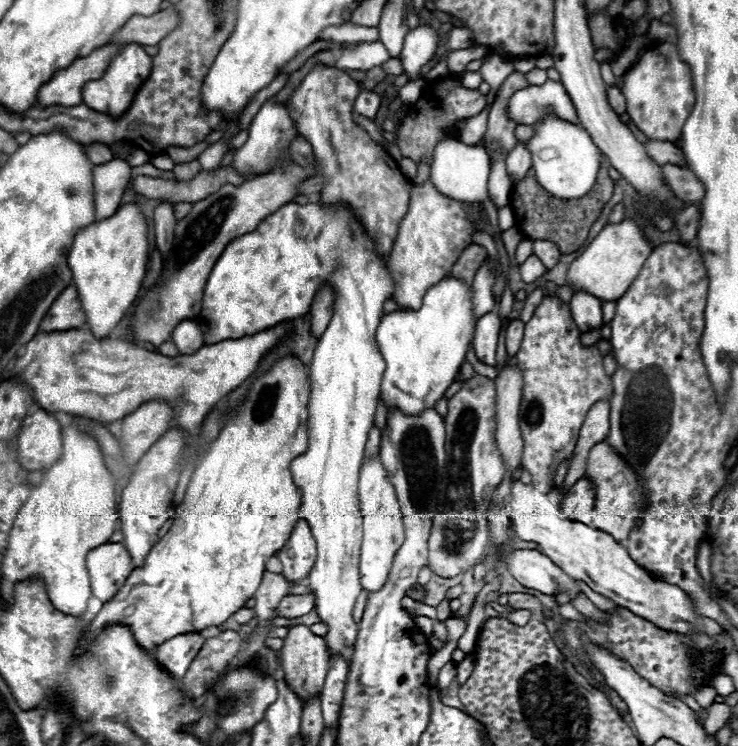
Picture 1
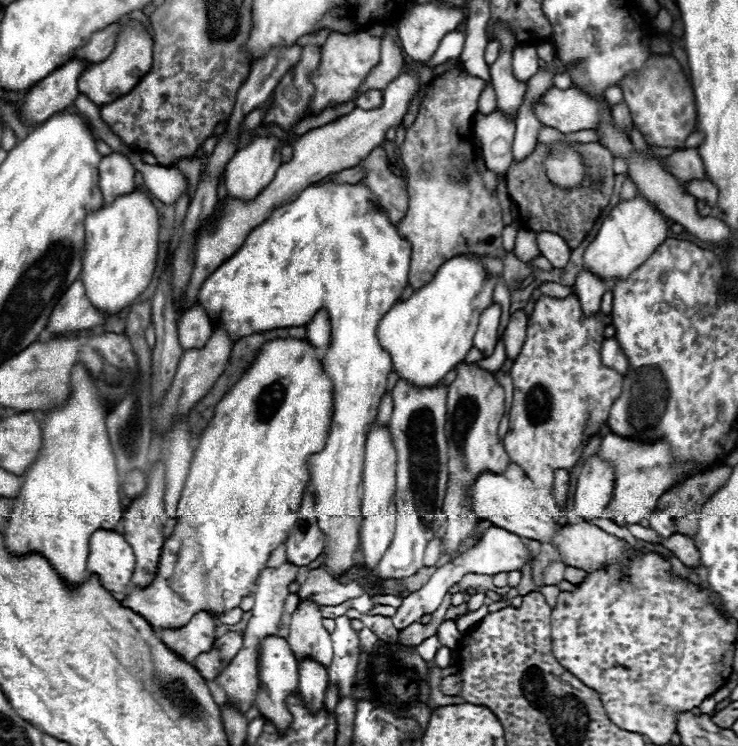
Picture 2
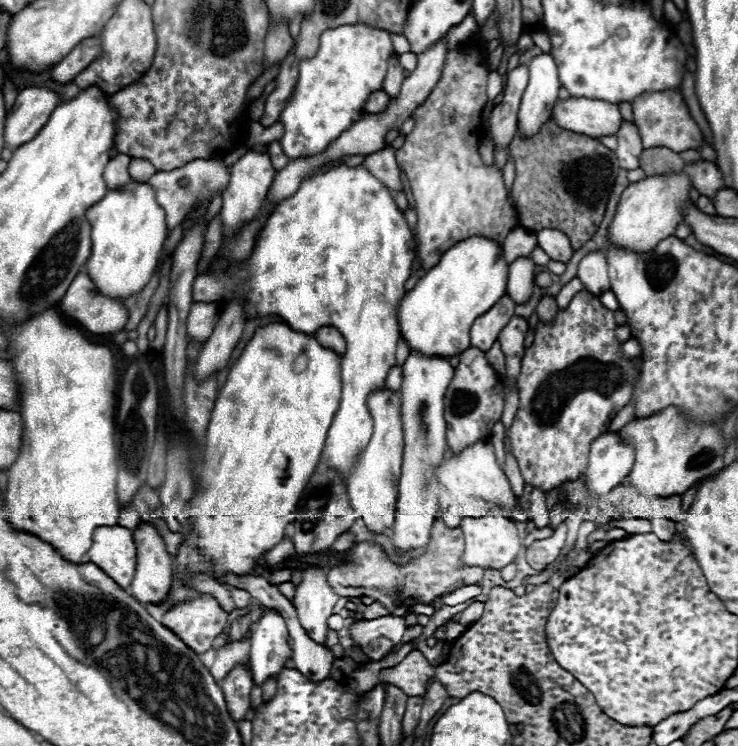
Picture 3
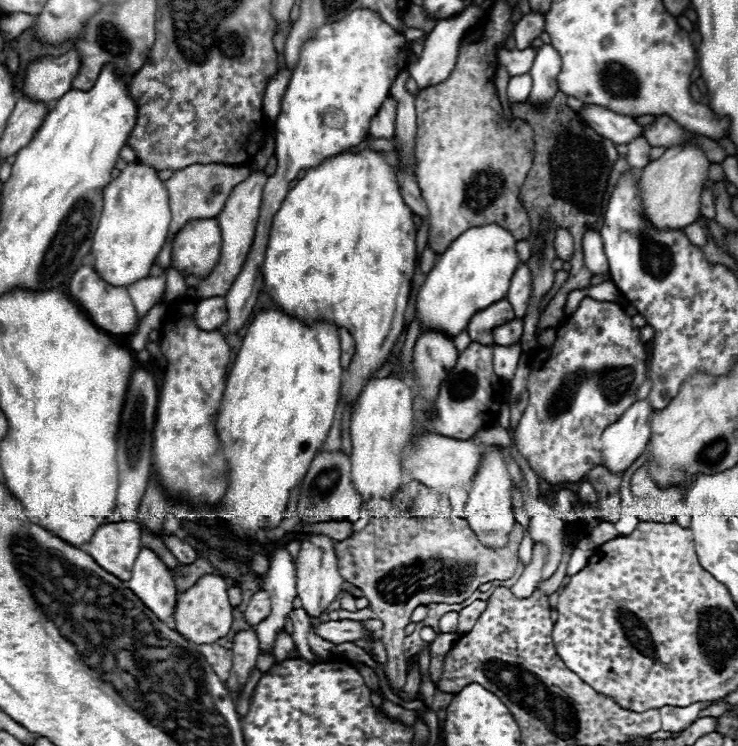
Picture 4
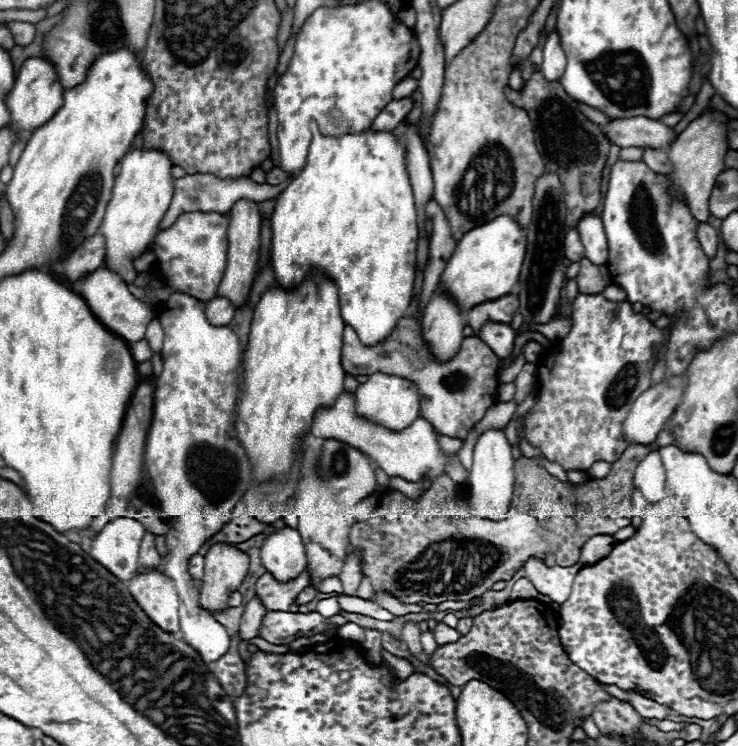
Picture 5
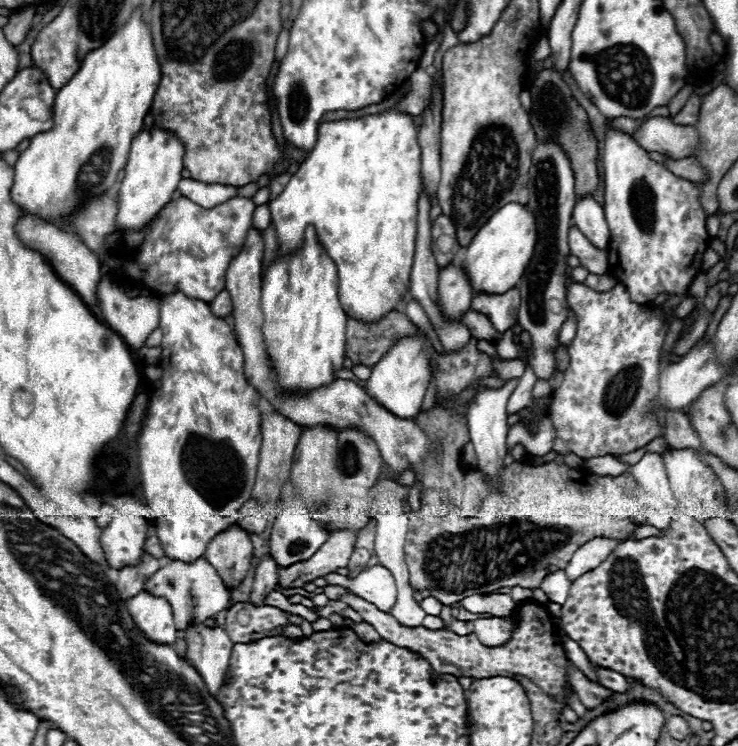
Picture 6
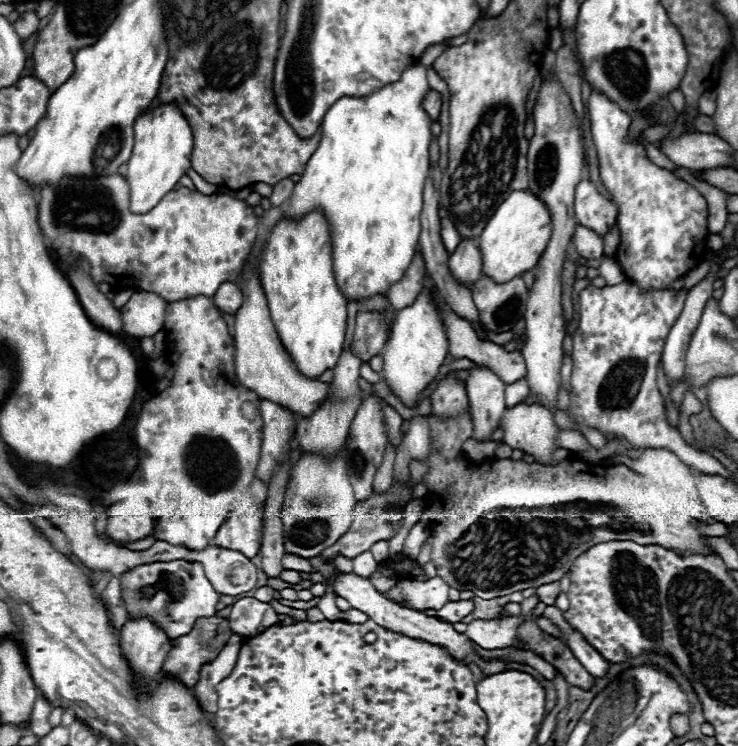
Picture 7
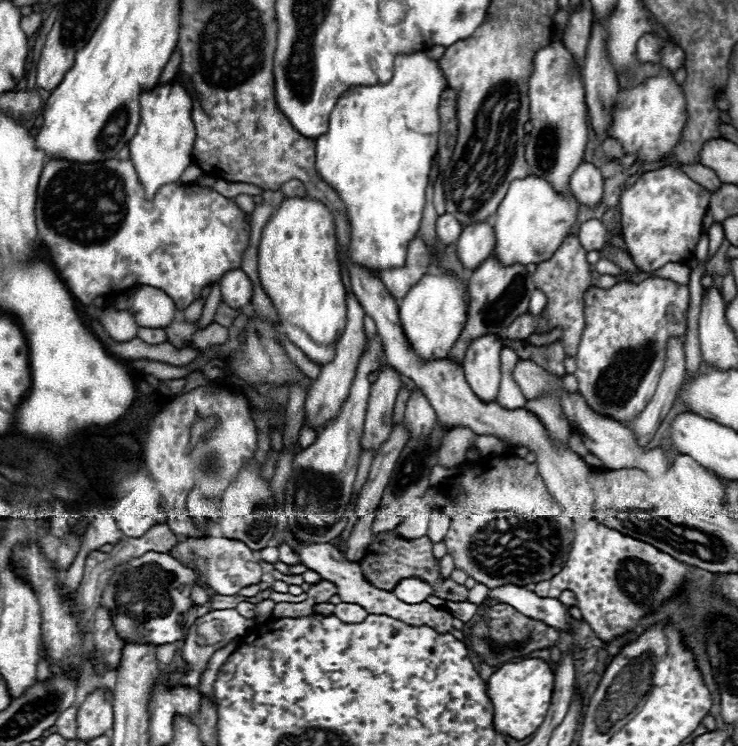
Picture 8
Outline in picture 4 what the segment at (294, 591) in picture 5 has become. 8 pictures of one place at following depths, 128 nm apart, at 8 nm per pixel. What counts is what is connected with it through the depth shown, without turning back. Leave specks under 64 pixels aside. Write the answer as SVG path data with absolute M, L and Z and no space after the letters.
M258 590L254 592L254 596L250 598L248 610L246 610L246 620L248 624L260 624L268 614L270 614L270 596L266 590Z

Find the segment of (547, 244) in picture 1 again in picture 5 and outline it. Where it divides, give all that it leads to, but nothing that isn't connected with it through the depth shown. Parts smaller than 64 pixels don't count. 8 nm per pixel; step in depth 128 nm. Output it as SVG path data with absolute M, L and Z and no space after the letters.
M572 228L572 230L568 230L566 232L566 236L564 236L564 254L566 254L566 258L570 258L572 262L578 262L578 260L582 260L586 254L584 254L584 246L582 246L582 242L580 242L580 236L578 236L578 232Z

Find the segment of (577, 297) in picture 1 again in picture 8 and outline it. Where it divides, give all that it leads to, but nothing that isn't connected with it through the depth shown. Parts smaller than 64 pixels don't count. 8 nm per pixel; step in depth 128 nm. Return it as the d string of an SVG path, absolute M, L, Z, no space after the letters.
M582 160L570 176L570 190L580 204L596 206L598 200L602 198L602 192L604 192L602 182L604 180L602 180L600 170L594 164Z

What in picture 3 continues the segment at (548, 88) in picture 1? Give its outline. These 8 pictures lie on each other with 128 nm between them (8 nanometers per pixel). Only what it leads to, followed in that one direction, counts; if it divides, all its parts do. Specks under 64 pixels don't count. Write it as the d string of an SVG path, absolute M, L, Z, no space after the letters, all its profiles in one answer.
M568 98L558 100L552 118L562 128L572 128L572 132L588 132L588 136L616 136L622 124L618 106L604 100L588 98Z

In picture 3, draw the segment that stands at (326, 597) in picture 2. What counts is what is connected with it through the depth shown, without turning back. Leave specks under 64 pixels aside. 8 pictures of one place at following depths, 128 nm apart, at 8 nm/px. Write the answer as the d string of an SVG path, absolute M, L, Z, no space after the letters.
M442 514L436 516L432 526L432 536L424 546L424 554L410 558L406 564L392 562L386 550L376 542L360 542L352 554L342 552L336 566L328 574L328 582L340 596L370 596L374 602L380 602L390 610L392 616L406 618L410 614L408 604L430 604L440 594L456 592L456 584L462 586L480 582L486 568L480 566L462 566L464 554L464 532L462 528L448 528Z

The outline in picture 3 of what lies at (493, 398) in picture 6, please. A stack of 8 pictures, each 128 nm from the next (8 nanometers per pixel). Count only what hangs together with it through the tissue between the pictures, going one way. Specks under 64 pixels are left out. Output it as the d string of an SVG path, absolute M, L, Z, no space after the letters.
M500 510L464 516L460 522L460 528L464 532L464 542L466 542L464 564L468 564L468 566L482 566L482 568L494 570L494 568L504 568L506 564L510 564L518 556L520 534L516 530L514 520Z

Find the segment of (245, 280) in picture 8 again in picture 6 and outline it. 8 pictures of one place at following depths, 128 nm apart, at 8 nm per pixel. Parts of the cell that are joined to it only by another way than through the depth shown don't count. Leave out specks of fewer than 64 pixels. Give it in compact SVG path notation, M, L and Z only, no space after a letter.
M222 290L210 304L212 304L212 312L216 312L216 316L228 316L232 312L232 298L226 290Z

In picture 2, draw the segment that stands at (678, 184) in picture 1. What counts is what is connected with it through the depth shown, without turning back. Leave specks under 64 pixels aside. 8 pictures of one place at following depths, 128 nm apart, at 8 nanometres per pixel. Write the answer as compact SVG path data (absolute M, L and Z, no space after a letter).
M692 180L688 182L686 192L692 194L696 200L704 200L710 208L714 208L718 202L718 190L710 180Z

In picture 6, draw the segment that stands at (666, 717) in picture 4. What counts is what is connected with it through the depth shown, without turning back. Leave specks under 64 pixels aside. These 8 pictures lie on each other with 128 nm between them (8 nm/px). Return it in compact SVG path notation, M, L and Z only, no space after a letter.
M592 664L594 672L596 672L596 682L602 684L604 688L610 688L610 690L616 690L616 692L626 692L628 690L628 682L622 674L614 672L614 670L608 670L608 668L602 668L602 666L596 666Z

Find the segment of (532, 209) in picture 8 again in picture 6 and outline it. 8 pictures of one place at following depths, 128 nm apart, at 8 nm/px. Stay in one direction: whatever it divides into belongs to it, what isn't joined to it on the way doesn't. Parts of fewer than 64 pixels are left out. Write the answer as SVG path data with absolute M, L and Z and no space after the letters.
M510 202L500 208L488 220L488 224L480 228L480 232L474 236L464 252L464 264L468 264L468 272L472 272L474 292L506 292L508 288L514 288L534 256L536 240L536 218L528 206Z

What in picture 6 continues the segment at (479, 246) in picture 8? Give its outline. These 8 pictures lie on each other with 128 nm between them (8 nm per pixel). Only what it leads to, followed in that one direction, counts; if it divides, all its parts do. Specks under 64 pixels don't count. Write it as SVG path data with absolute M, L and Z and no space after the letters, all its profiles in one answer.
M452 262L440 270L438 292L442 312L454 320L462 320L462 314L470 308L472 300L472 284L462 264Z

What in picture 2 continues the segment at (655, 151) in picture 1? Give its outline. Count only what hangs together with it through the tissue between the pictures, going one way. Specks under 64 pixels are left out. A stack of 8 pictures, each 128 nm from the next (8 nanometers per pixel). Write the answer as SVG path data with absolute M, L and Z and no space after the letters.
M696 148L674 152L672 156L668 156L668 162L670 162L670 172L678 180L690 182L690 180L704 180L706 178L704 162L702 162Z

